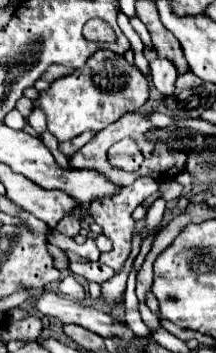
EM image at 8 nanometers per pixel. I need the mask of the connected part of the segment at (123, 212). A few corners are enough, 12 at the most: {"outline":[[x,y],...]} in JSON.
{"outline":[[140,176],[116,198],[90,204],[94,222],[114,242],[102,264],[122,268],[132,250],[132,212],[158,190]]}

